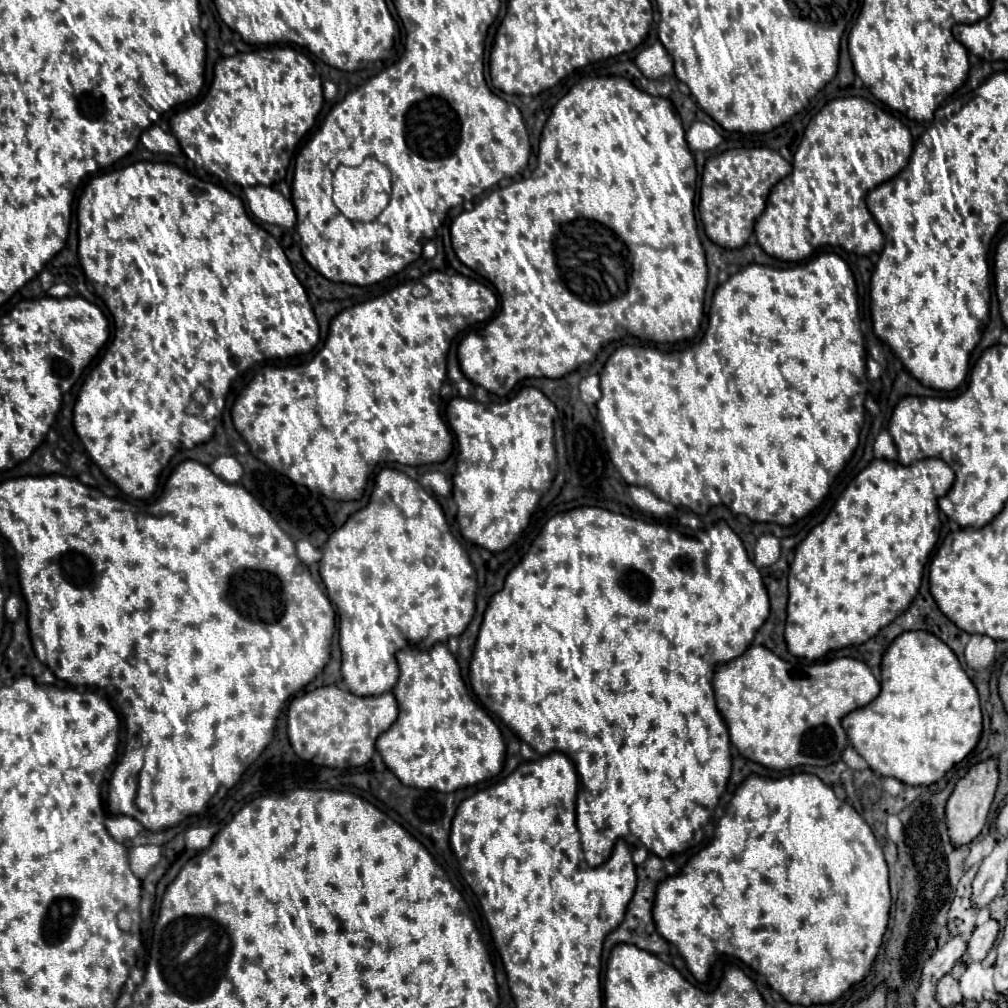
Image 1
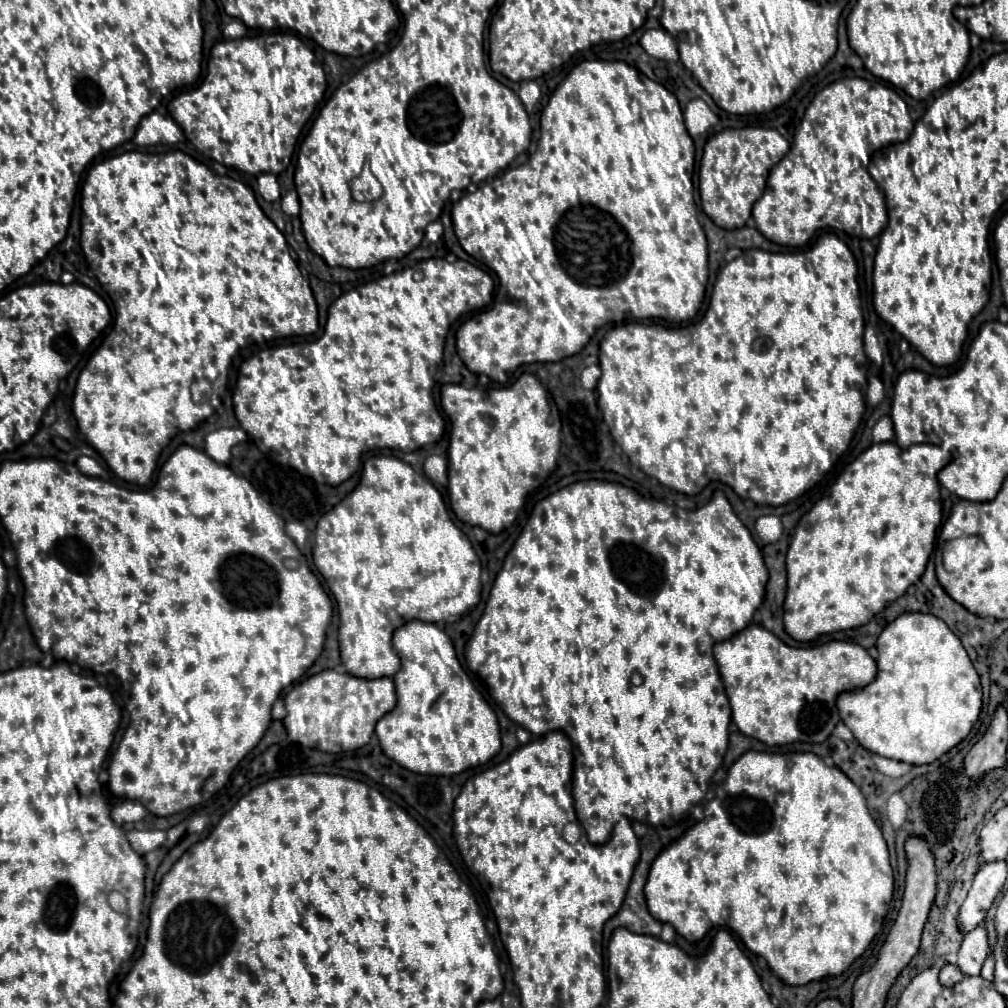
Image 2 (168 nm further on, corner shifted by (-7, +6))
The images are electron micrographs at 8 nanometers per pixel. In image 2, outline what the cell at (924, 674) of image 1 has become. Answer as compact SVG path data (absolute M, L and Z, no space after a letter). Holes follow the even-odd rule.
M930 613L898 615L882 629L876 641L876 649L876 679L862 689L844 691L836 697L840 719L850 727L858 743L872 753L910 765L924 765L936 761L970 733L982 709L980 677L966 649L962 647L960 639L948 629L948 625Z

